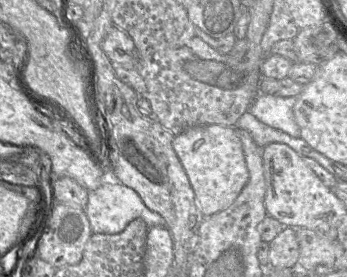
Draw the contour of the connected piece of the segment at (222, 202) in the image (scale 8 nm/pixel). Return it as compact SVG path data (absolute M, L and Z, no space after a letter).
M218 124L191 127L173 139L173 149L185 169L204 217L229 207L249 180L237 129Z

